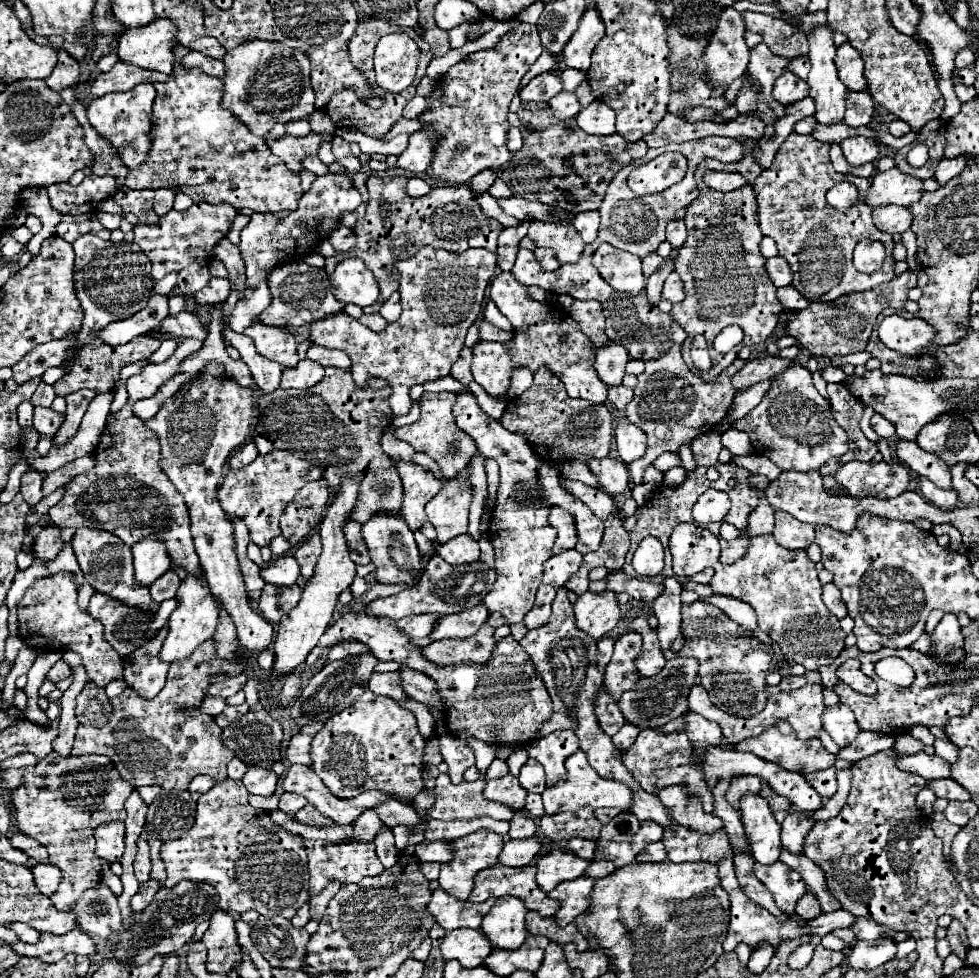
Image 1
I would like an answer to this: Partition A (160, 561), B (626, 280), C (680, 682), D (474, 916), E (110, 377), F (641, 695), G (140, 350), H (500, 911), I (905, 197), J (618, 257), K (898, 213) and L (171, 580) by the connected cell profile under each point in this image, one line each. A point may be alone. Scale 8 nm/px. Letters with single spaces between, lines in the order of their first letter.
A
B J
C F
D
E G
H
I
K
L

